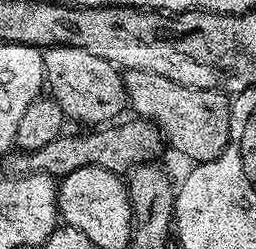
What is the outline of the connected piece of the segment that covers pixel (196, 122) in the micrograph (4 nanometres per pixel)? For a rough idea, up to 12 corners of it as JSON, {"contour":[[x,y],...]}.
{"contour":[[124,73],[132,115],[189,162],[229,141],[230,93]]}

